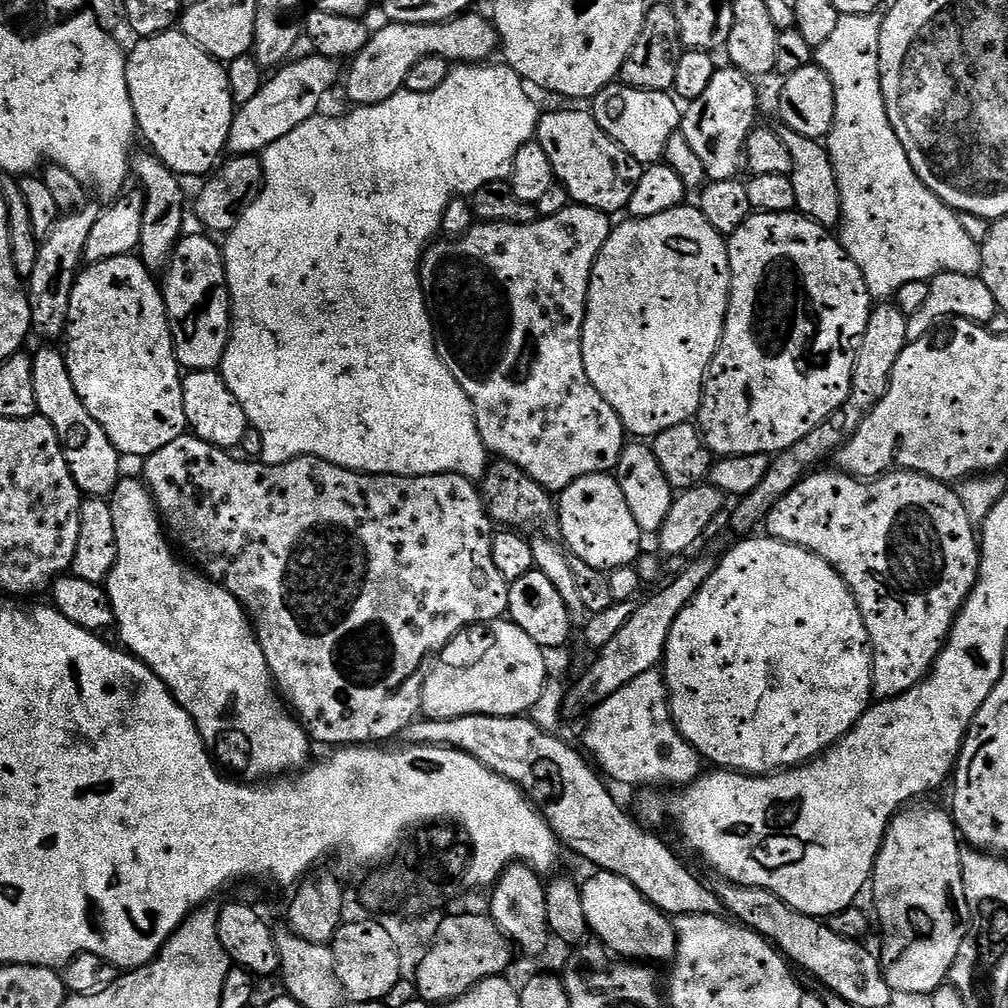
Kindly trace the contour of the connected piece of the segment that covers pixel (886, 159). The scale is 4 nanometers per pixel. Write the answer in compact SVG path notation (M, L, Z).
M880 12L841 16L829 40L814 49L815 63L826 70L826 74L830 74L830 82L834 82L834 126L826 137L826 147L838 178L838 190L842 194L842 223L838 228L838 239L858 266L868 293L876 302L895 297L897 290L906 286L906 282L931 282L943 272L977 275L980 271L981 250L981 245L970 238L953 208L941 202L929 190L926 182L918 178L914 166L910 166L910 158L906 158L902 142L898 142L898 134L894 134L894 126L890 126L880 81L883 21Z

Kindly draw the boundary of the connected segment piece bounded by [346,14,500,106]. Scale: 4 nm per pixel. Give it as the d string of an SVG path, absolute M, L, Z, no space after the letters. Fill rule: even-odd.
M473 14L458 15L452 20L444 21L440 24L395 24L385 23L385 28L380 28L371 33L364 49L358 53L351 61L350 67L346 72L346 84L348 80L348 96L356 106L365 104L377 104L378 102L386 102L386 98L390 98L394 94L398 94L404 88L406 78L410 74L410 70L414 70L414 66L418 66L418 62L422 62L424 58L437 56L443 60L457 64L482 64L493 59L492 56L497 55L500 48L500 35L496 33L495 23L491 19L488 20L484 16L472 16Z

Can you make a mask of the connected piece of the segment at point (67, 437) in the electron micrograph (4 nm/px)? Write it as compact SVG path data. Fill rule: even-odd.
M44 346L40 353L35 353L32 369L34 370L34 398L39 415L54 426L60 443L64 446L64 457L70 466L70 474L80 487L81 493L88 498L108 498L122 479L120 452L110 442L106 430L94 422L90 410L82 406L82 398L78 398L78 390L74 390L74 382L70 382L68 361L65 353L56 346Z

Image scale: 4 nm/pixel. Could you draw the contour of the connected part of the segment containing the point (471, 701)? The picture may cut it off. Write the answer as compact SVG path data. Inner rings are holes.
M501 618L474 624L458 633L455 643L456 653L449 658L448 664L436 662L427 669L419 707L427 719L462 718L466 714L523 716L531 711L543 695L544 685L550 679L548 664L544 661L545 649L540 648L538 642L534 642L534 638L530 638L530 634L512 623L511 619Z

